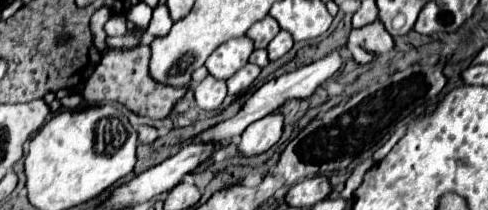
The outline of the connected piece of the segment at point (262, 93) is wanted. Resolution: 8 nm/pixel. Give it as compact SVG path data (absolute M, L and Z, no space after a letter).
M334 50L330 56L326 56L326 58L322 58L322 60L318 60L318 62L312 62L312 64L302 66L302 68L290 72L290 74L282 74L280 78L266 82L264 86L260 86L260 88L246 100L246 104L242 106L242 110L240 110L234 118L224 120L224 122L212 126L210 130L202 132L202 134L198 136L198 142L232 142L232 140L238 140L238 136L240 136L252 122L256 122L256 120L260 120L260 118L264 118L264 116L268 116L268 114L278 112L280 106L286 104L288 100L304 100L304 98L312 96L312 92L314 92L324 80L328 80L340 66L342 66L342 56L338 54L338 50Z

